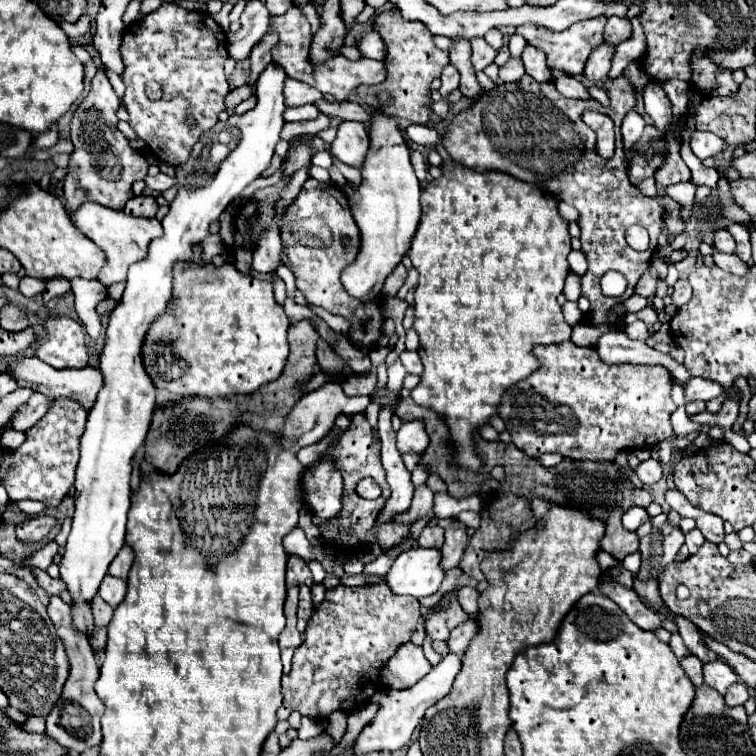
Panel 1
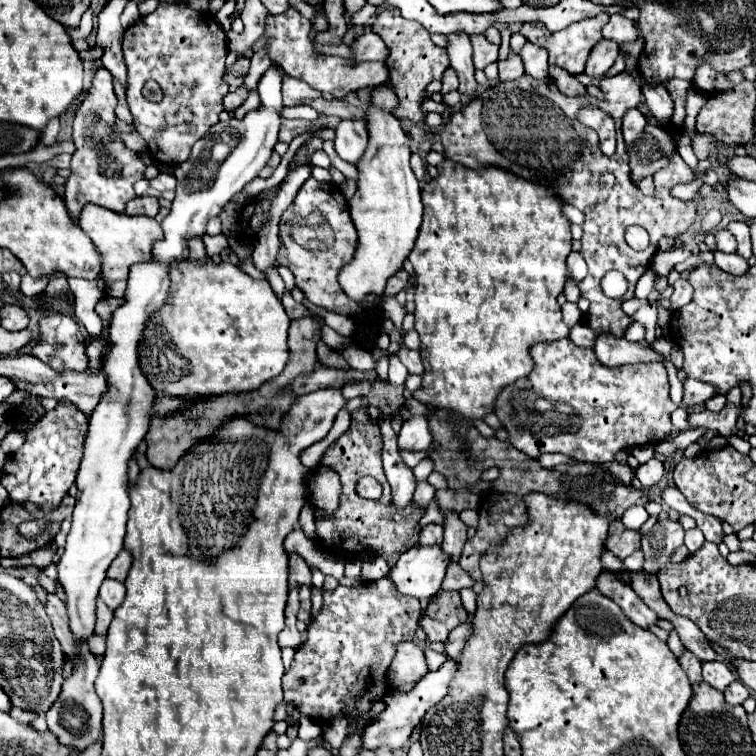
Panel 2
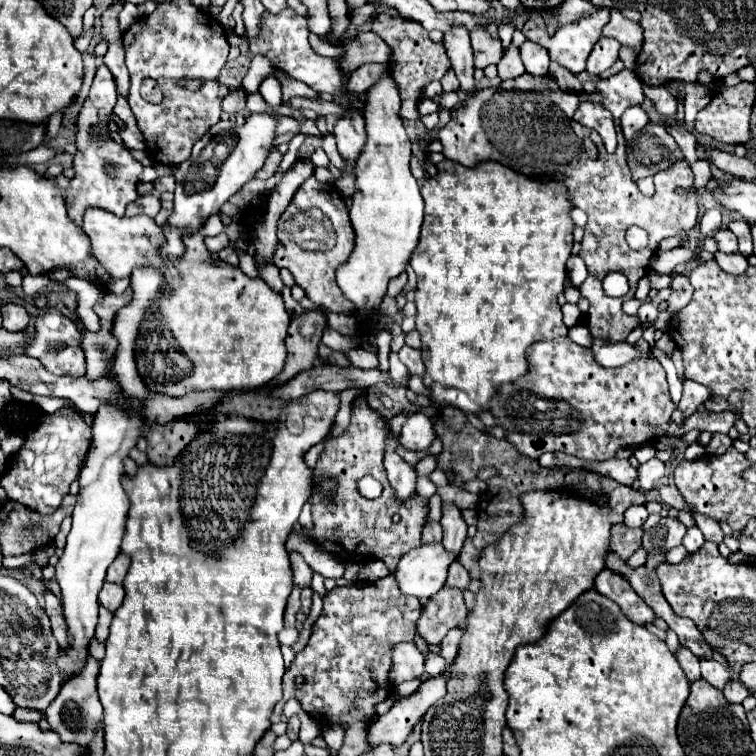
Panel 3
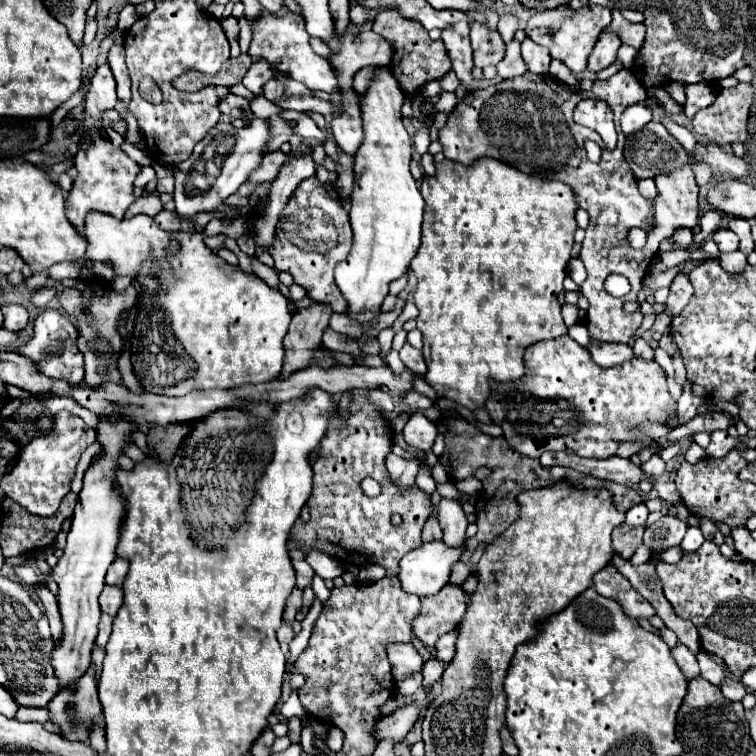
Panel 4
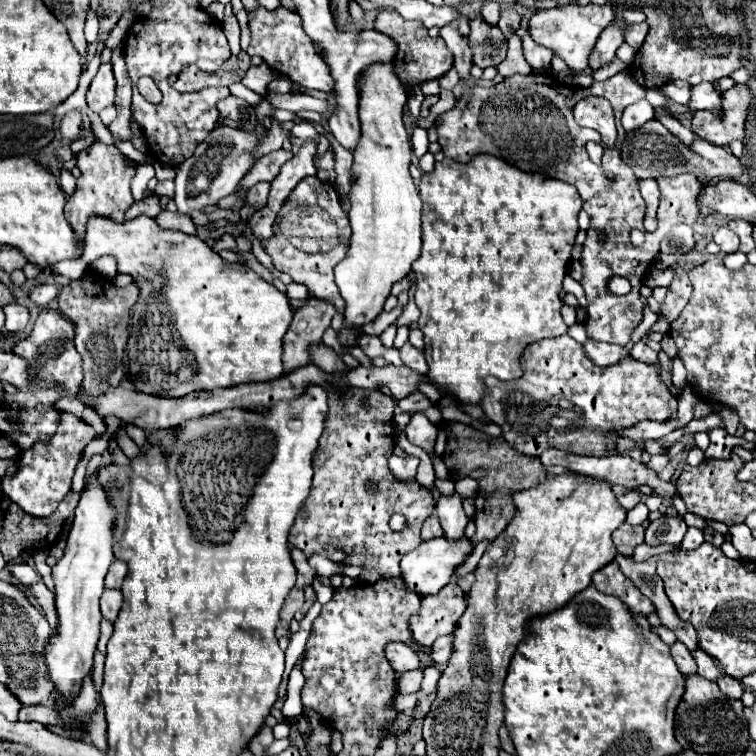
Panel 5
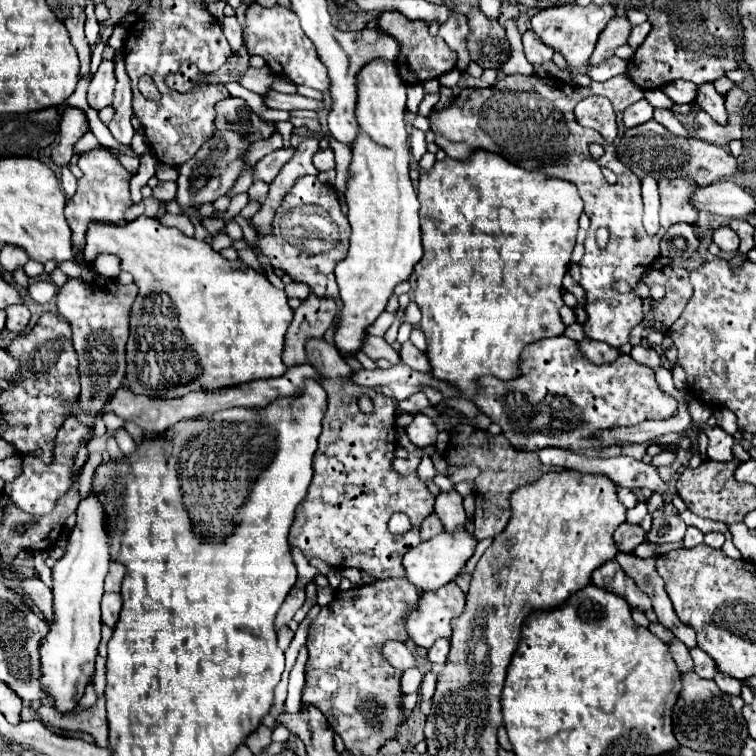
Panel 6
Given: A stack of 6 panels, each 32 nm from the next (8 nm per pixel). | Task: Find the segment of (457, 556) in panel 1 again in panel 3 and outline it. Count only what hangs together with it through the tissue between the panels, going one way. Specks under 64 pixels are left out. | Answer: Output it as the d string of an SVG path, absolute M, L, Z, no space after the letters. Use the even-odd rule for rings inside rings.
M444 504L442 506L442 520L440 520L442 528L444 528L444 540L442 546L448 552L460 554L464 540L466 540L466 522L460 516L460 510L454 504Z

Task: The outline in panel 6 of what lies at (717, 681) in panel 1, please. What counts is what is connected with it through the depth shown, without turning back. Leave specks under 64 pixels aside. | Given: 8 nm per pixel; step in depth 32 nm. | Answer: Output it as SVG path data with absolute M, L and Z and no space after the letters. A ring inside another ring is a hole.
M692 648L690 650L692 658L694 658L694 664L696 664L696 674L702 676L702 678L714 678L718 674L718 668L716 668L716 662L700 648Z

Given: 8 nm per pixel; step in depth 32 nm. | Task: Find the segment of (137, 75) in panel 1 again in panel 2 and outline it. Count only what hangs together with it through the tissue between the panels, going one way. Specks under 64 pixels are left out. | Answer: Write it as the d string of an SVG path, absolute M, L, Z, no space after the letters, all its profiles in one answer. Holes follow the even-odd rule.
M182 2L160 4L152 14L142 16L124 32L122 52L128 68L126 102L132 112L134 130L146 140L152 156L158 162L164 162L168 166L186 162L194 142L198 142L218 122L218 114L224 110L222 98L228 94L228 84L224 80L224 60L228 54L224 30L208 12L190 10ZM148 80L156 80L162 86L162 102L150 102L142 96L142 86Z

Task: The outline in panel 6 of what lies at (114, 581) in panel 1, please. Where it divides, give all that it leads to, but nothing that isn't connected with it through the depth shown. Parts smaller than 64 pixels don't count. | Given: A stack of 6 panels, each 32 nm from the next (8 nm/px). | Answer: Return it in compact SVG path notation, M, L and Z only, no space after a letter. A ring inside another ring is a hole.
M104 592L102 596L102 622L114 628L122 608L122 596L118 592Z

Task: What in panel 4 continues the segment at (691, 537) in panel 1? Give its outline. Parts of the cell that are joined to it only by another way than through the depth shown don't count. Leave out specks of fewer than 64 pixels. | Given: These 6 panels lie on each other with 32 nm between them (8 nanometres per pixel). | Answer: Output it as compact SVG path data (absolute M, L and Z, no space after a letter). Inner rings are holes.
M690 526L680 546L682 546L686 552L694 552L696 548L700 548L700 546L702 546L702 542L704 542L704 536L702 536L700 528L696 528L696 526Z

